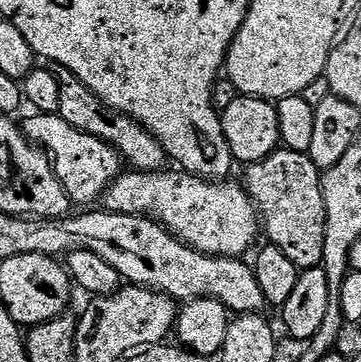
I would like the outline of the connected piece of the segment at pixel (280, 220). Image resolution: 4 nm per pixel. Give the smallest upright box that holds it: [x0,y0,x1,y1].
[245,148,327,270]

